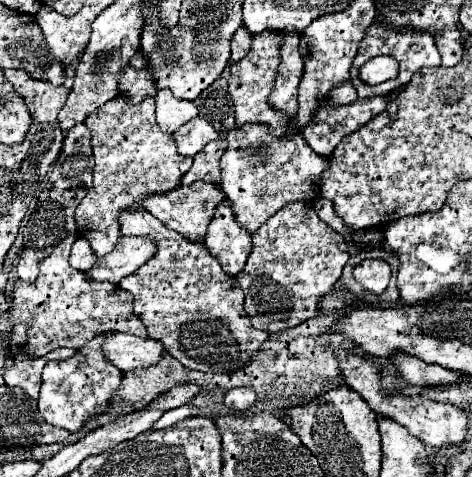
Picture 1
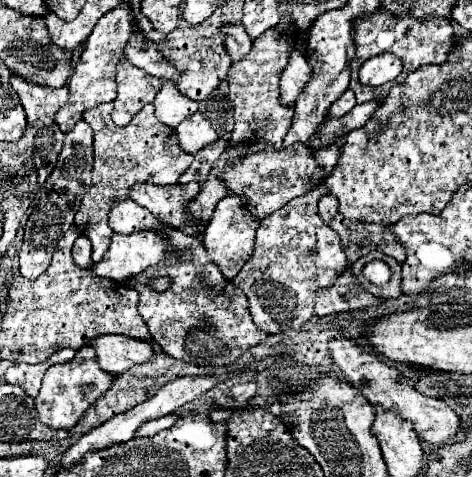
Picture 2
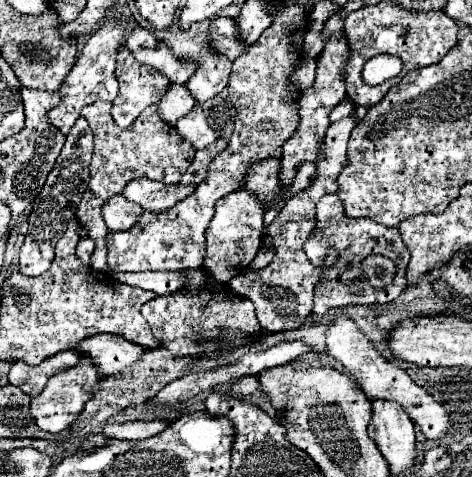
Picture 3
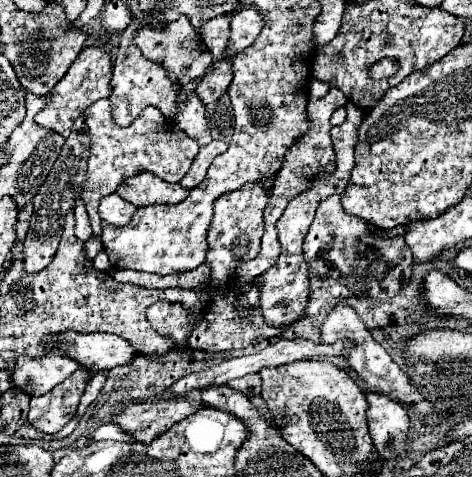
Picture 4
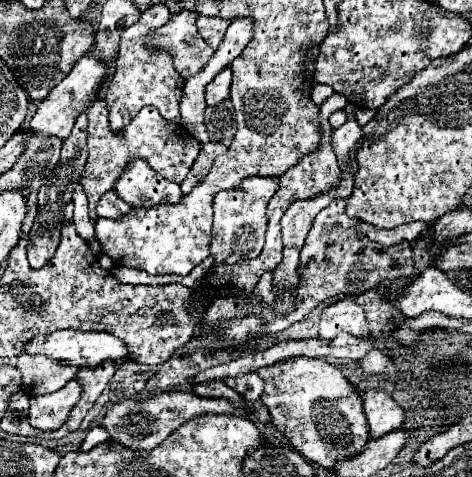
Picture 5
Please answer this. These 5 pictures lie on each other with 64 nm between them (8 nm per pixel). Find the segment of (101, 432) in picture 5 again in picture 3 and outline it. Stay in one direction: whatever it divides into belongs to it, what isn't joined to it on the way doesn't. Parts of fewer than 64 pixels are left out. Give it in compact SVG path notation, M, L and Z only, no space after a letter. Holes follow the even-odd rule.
M150 420L150 422L124 422L124 424L108 424L104 428L104 434L110 438L120 438L120 440L142 440L148 436L154 436L158 432L162 432L168 426L168 422L164 420Z

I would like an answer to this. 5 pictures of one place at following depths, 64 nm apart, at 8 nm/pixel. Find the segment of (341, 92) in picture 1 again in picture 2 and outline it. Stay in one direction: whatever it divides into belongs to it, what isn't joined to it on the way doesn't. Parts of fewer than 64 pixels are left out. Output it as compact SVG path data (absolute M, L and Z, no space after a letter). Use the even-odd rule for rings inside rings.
M348 88L332 106L330 106L330 116L344 116L346 112L350 112L356 106L356 98L354 92Z

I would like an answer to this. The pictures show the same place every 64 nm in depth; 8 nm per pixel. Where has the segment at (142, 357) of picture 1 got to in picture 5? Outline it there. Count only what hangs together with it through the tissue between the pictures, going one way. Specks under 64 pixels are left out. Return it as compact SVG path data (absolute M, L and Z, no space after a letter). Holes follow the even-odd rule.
M60 330L60 332L52 332L48 336L36 336L34 340L28 342L28 354L46 354L54 360L60 360L60 362L68 362L72 366L78 366L78 368L96 368L100 366L102 362L106 360L112 360L112 362L124 362L128 360L128 348L126 344L116 338L116 336L110 336L106 332L78 332L78 330Z

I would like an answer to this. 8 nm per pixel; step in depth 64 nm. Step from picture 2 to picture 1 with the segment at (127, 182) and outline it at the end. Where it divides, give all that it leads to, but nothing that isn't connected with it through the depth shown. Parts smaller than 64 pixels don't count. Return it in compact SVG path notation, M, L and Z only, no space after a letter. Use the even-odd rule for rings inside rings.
M126 96L106 102L98 112L86 118L86 126L92 134L94 150L94 184L76 208L76 224L82 238L88 238L92 250L104 256L114 250L120 232L120 212L126 208L140 208L146 196L164 194L180 186L180 178L190 170L192 158L176 152L172 134L160 132L156 124L154 98L144 98L140 104L132 104Z

